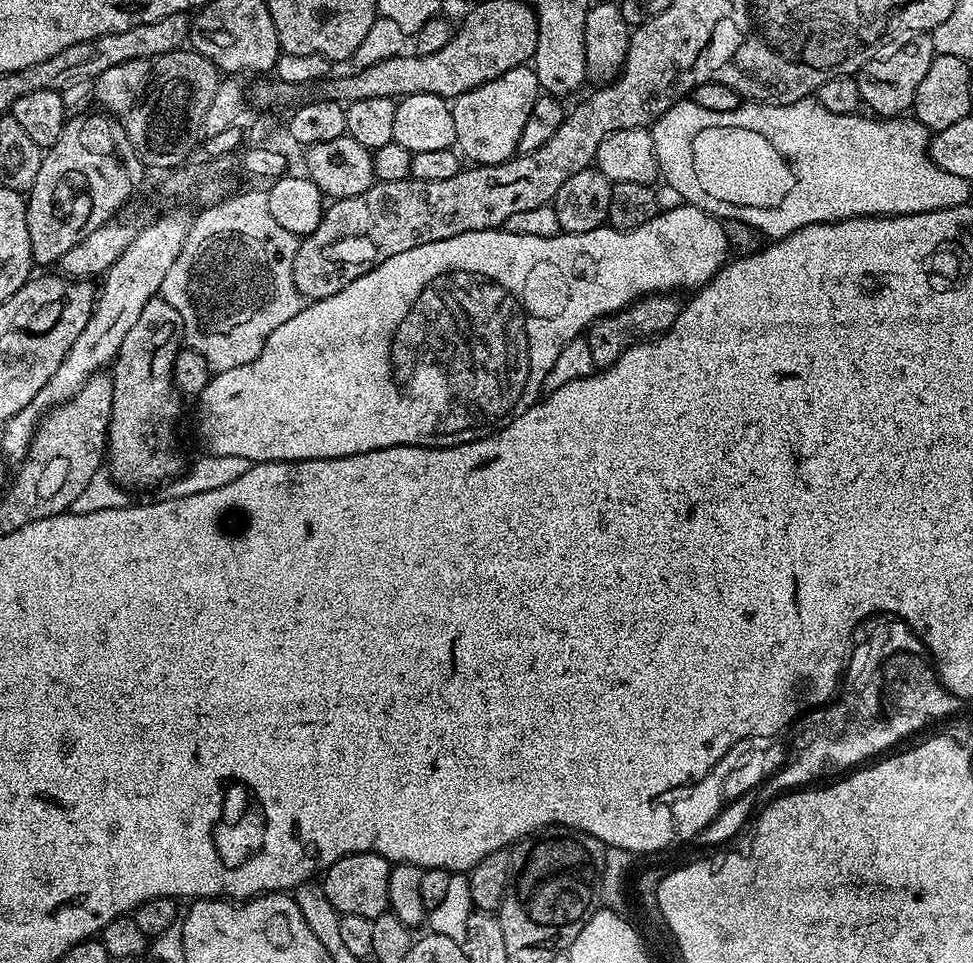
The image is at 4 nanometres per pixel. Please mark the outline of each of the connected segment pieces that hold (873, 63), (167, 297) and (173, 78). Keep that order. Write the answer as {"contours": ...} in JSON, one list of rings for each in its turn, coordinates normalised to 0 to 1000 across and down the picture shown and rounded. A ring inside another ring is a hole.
{"contours":[[[[947,35],[928,43],[912,56],[892,62],[879,78],[885,105],[893,108],[904,123],[921,123],[932,117],[939,106],[939,98],[943,98],[948,80],[956,73],[956,64],[960,64],[962,58],[957,36]]],[[[271,197],[247,199],[244,204],[236,205],[235,208],[226,208],[223,212],[208,217],[202,224],[199,224],[191,243],[191,251],[187,255],[183,268],[179,268],[179,276],[175,276],[175,281],[171,285],[171,293],[166,293],[163,306],[171,314],[175,314],[175,318],[179,318],[179,322],[183,322],[183,326],[187,330],[188,356],[192,360],[203,363],[219,387],[240,384],[240,380],[253,380],[253,376],[261,376],[261,372],[265,372],[269,359],[273,359],[273,351],[277,351],[277,347],[282,347],[282,343],[286,343],[286,339],[290,339],[290,334],[298,334],[298,330],[302,330],[302,326],[306,326],[312,321],[314,313],[302,297],[302,268],[306,264],[307,254],[308,249],[304,244],[298,239],[292,238],[283,228],[282,222],[277,222],[275,200]]],[[[182,52],[160,59],[156,67],[152,94],[148,97],[147,104],[129,120],[134,147],[153,175],[173,174],[171,177],[180,177],[196,163],[193,161],[207,148],[209,123],[212,121],[212,114],[215,113],[216,106],[220,105],[220,98],[225,91],[227,82],[227,72],[222,71],[220,64],[216,64],[216,60],[212,60],[206,54]]]]}

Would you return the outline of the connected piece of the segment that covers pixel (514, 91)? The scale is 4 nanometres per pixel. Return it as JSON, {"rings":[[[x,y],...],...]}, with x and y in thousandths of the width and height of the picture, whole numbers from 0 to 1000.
{"rings":[[[540,69],[520,73],[520,77],[468,101],[464,105],[467,139],[469,140],[468,153],[475,159],[476,165],[488,168],[490,171],[515,170],[531,161],[536,143],[536,134],[541,131],[541,123],[545,123],[545,114],[549,114],[549,106],[556,98],[557,92],[551,80],[550,70]]]}

